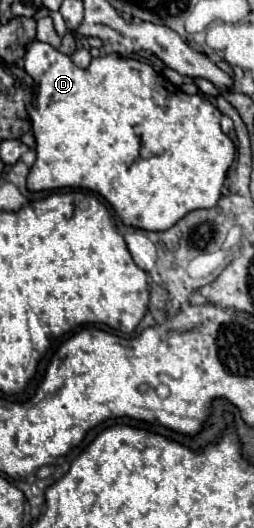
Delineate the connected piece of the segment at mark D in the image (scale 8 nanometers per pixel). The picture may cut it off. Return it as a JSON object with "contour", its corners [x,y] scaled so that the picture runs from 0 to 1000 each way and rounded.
{"contour":[[[130,76],[98,87],[106,140],[138,152],[138,197],[122,201],[146,307],[106,333],[122,364],[224,356],[335,356],[398,367],[492,428],[555,436],[665,436],[760,398],[839,394],[862,383],[925,273],[870,250],[870,212],[807,178],[728,178],[594,125],[421,102],[366,110],[343,129],[303,129],[264,102]]]}

